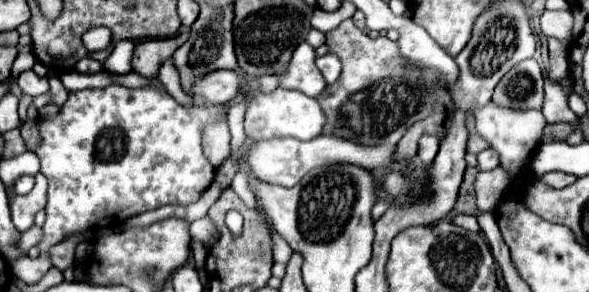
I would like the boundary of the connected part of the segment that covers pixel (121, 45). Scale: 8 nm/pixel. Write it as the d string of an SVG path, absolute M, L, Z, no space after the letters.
M132 40L116 42L112 54L104 62L104 68L108 72L114 72L114 74L128 74L128 72L132 72L132 48L134 48Z

